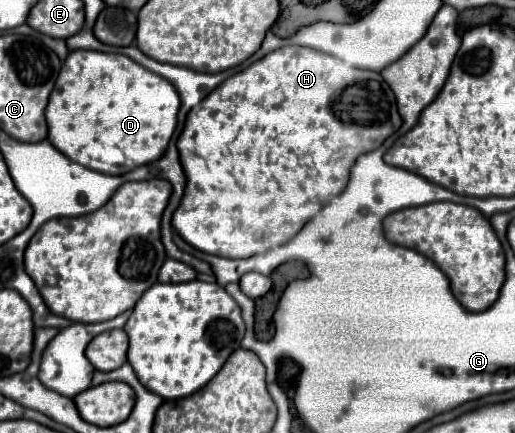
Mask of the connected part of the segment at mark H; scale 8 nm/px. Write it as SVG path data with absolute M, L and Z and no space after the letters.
M284 46L280 50L274 50L268 56L264 56L262 60L248 66L246 70L230 76L214 92L210 92L210 96L206 96L206 100L202 100L202 104L198 104L196 108L192 108L188 112L186 126L178 138L180 160L182 160L188 184L186 184L182 202L172 216L172 226L178 230L178 234L190 246L194 246L202 252L208 252L208 254L222 256L222 258L250 258L254 254L262 254L266 250L282 246L292 236L296 236L302 230L302 226L308 220L312 220L334 196L338 196L346 188L348 174L350 174L350 168L354 166L356 158L360 154L374 150L374 148L380 148L382 142L388 136L392 136L400 126L402 126L402 118L396 110L396 98L394 98L390 86L384 82L384 78L378 72L352 68L330 54L324 54L324 52L318 52L312 48L304 48L304 46Z

